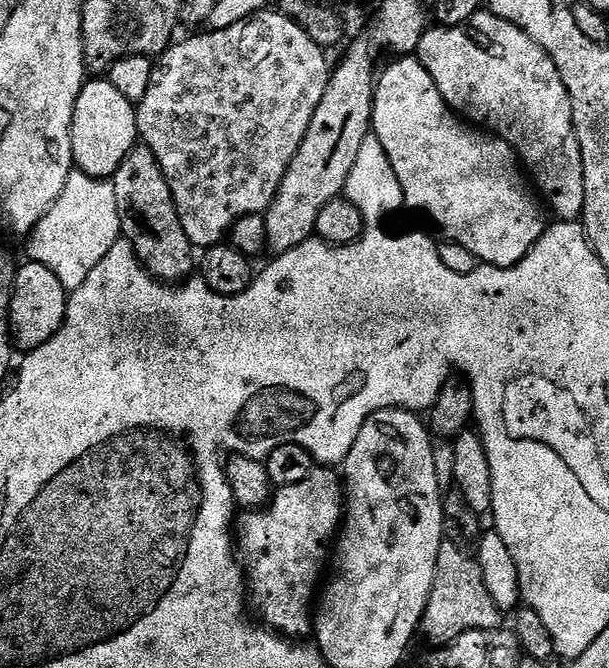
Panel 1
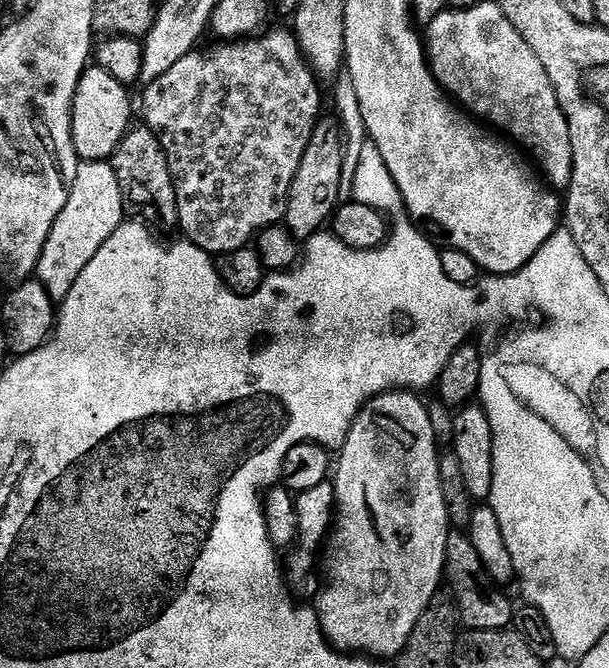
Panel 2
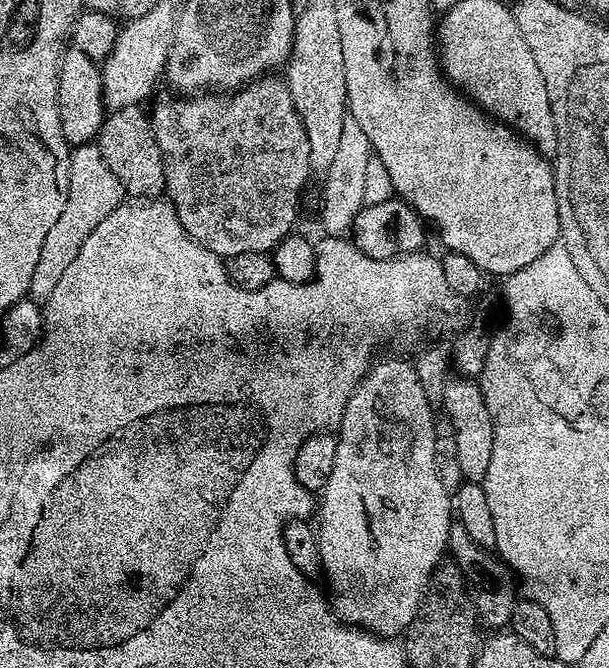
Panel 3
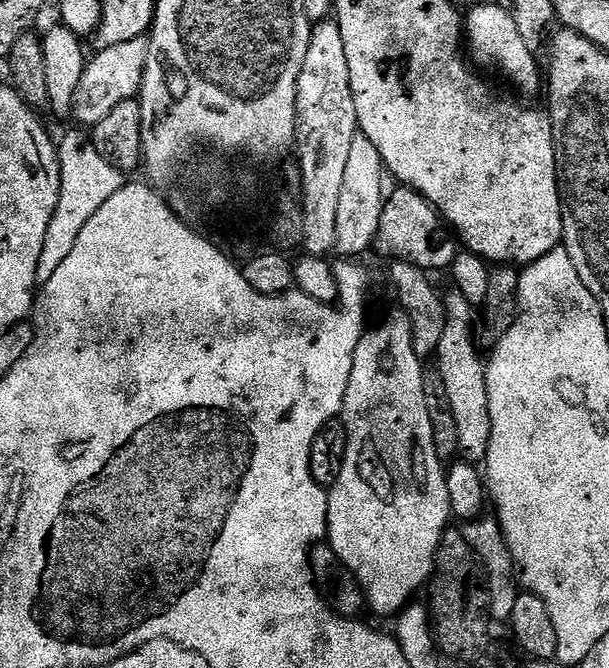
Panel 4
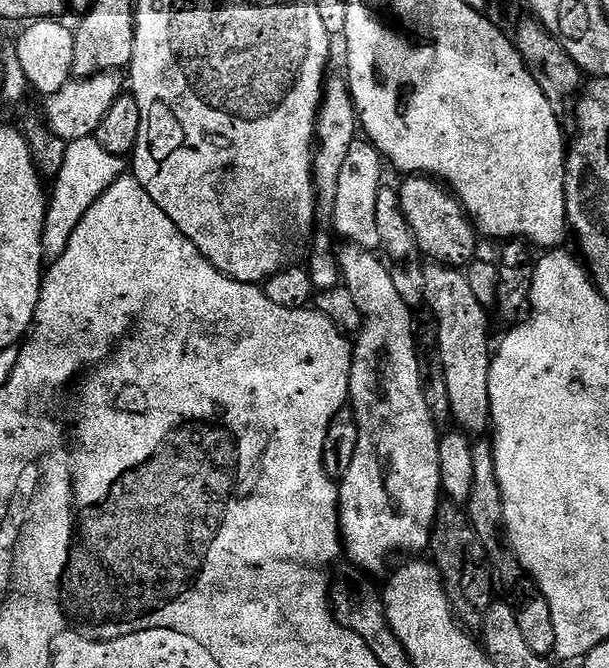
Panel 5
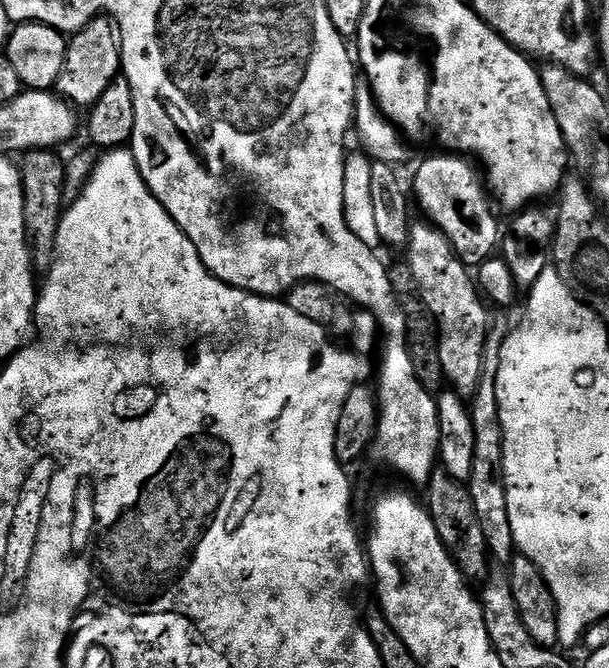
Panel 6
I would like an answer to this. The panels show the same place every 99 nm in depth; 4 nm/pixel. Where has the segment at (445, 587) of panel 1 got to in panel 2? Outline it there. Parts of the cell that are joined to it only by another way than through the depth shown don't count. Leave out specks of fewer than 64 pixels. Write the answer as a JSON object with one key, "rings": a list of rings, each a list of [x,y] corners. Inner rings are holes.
{"rings":[[[460,530],[448,533],[446,542],[446,576],[452,579],[452,588],[456,591],[455,603],[458,605],[459,615],[472,630],[494,630],[507,628],[511,625],[514,615],[514,604],[503,596],[501,589],[486,574],[486,566],[482,566],[482,558],[478,558],[478,550],[474,550],[472,537]]]}

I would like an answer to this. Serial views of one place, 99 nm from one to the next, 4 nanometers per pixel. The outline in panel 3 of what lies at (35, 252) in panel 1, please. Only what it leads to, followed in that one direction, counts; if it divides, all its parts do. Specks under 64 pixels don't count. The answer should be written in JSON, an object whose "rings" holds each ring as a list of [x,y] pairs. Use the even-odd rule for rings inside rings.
{"rings":[[[91,144],[80,147],[72,152],[71,158],[71,186],[65,213],[59,219],[54,230],[46,238],[42,248],[42,258],[39,259],[38,268],[34,270],[29,299],[44,307],[55,293],[63,275],[70,270],[71,263],[78,258],[78,253],[86,240],[110,216],[117,211],[124,199],[121,183],[114,177],[113,172],[101,158],[97,145]]]}

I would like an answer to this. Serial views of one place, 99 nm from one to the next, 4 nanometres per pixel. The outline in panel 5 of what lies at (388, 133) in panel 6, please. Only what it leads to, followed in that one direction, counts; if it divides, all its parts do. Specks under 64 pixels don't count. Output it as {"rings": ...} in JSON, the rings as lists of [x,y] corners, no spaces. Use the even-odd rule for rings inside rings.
{"rings":[[[358,138],[350,142],[350,150],[346,153],[346,162],[338,173],[338,198],[334,198],[331,227],[336,227],[337,237],[345,236],[345,241],[355,242],[360,246],[372,246],[377,243],[374,213],[378,210],[378,190],[382,187],[380,180],[384,176],[385,161],[372,141]]]}

